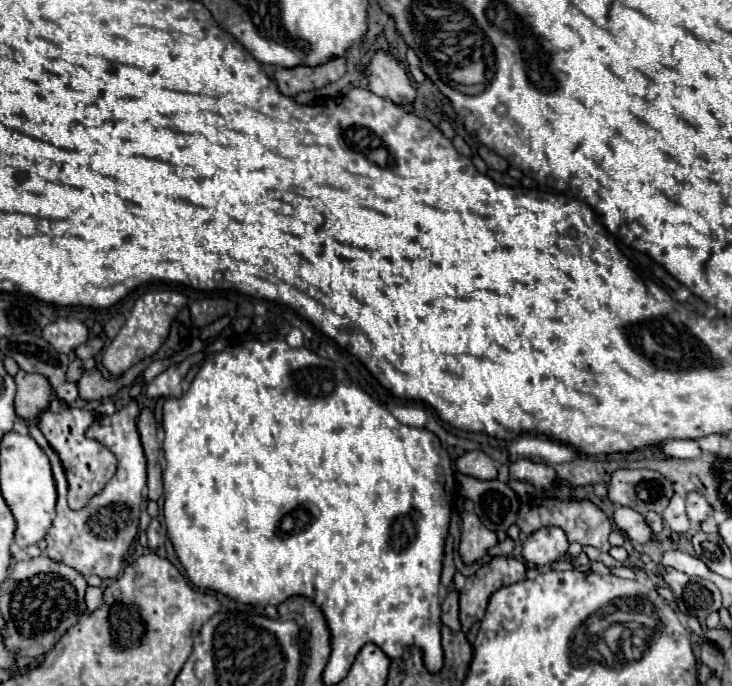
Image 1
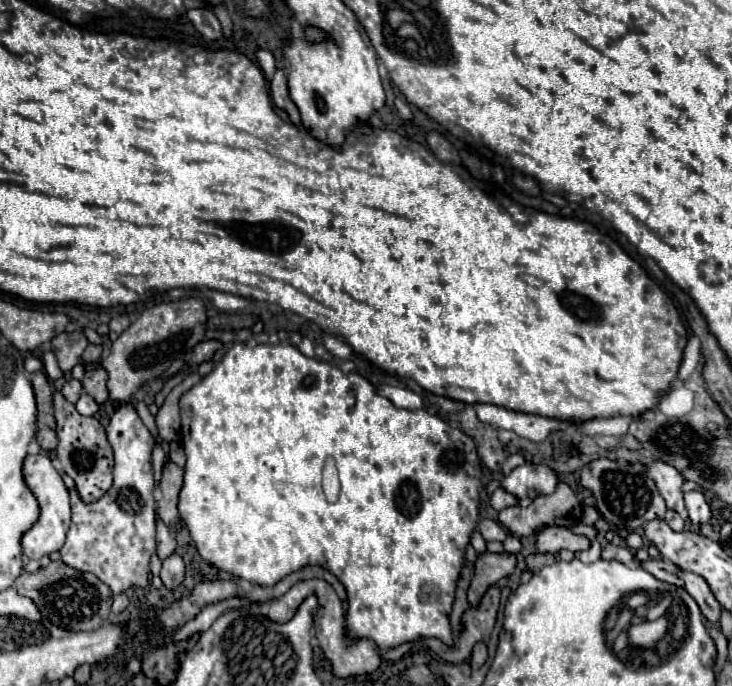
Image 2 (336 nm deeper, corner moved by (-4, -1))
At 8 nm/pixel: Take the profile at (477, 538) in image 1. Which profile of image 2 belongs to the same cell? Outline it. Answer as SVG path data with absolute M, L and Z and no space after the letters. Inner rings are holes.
M486 552L480 556L474 564L474 578L468 588L468 602L470 606L478 606L480 598L486 594L490 586L494 586L498 580L510 576L516 568L516 556L502 552L502 554L492 554Z

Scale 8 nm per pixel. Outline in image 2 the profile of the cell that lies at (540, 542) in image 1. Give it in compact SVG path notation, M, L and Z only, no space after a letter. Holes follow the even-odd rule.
M548 526L536 536L536 548L538 552L552 552L552 554L558 554L564 548L578 552L578 550L588 550L590 540L586 536L572 534L568 528Z

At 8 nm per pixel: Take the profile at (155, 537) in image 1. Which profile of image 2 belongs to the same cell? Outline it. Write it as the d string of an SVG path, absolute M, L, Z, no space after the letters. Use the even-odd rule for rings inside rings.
M172 554L162 562L160 578L162 578L162 582L168 590L176 590L182 584L182 580L184 580L184 562L178 554Z

